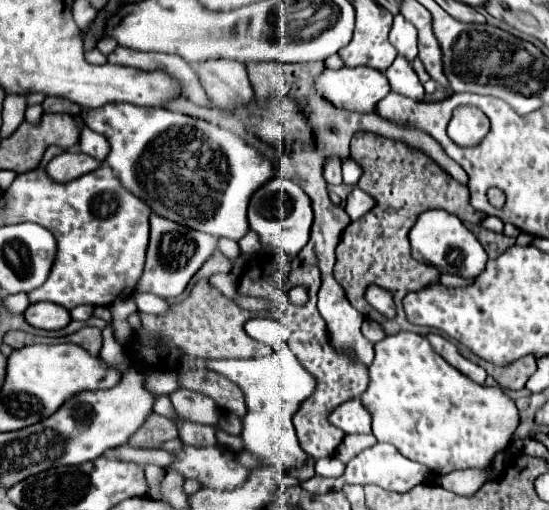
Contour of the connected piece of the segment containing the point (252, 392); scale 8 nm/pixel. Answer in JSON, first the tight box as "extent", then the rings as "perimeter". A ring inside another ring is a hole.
{"extent":[203,353,315,473],"perimeter":[[[273,353],[275,357],[259,357],[259,359],[221,359],[221,361],[203,361],[203,367],[213,369],[231,381],[235,381],[247,399],[247,415],[243,417],[241,441],[243,449],[251,451],[251,455],[259,461],[259,465],[283,467],[285,473],[291,473],[293,467],[307,465],[311,455],[307,455],[297,441],[295,427],[291,423],[293,413],[299,403],[307,399],[315,389],[315,379],[299,365],[299,361],[291,353]]]}

